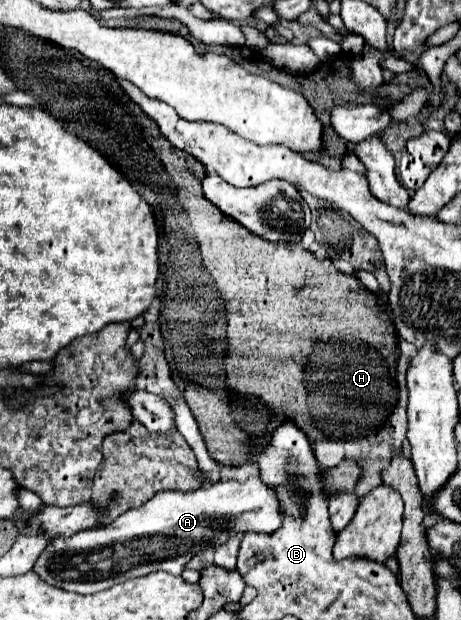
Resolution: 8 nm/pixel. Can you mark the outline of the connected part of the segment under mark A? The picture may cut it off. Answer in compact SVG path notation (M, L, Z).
M248 476L244 482L228 480L216 484L204 484L194 492L180 490L164 490L154 494L140 508L126 510L112 524L104 528L88 528L76 532L70 538L56 538L48 544L48 548L40 554L34 572L48 584L64 588L76 594L96 594L100 590L108 590L114 584L126 582L130 578L146 576L154 570L164 570L174 576L180 576L184 566L202 550L216 548L228 542L228 536L242 536L244 532L276 532L282 522L280 500L276 496L276 488L260 480L260 476Z

